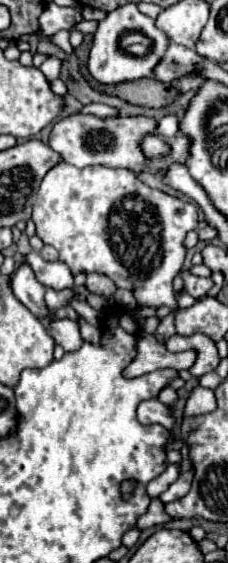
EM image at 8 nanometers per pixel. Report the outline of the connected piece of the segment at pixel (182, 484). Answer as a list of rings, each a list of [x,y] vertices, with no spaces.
[[[188,469],[188,471],[184,471],[162,495],[160,495],[160,499],[164,501],[164,503],[170,503],[170,501],[176,501],[176,499],[182,499],[188,491],[190,491],[190,483],[192,483],[192,477],[194,477],[194,469]]]

